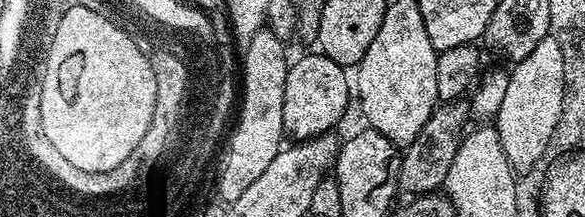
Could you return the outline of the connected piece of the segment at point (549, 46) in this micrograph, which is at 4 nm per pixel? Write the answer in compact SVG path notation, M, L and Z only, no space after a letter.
M545 37L534 51L527 55L526 59L513 64L509 72L509 83L507 84L507 92L503 97L502 107L494 118L494 124L498 131L498 139L502 139L502 151L506 151L506 159L512 165L513 170L517 174L523 175L528 173L536 164L541 164L545 158L544 143L551 133L552 125L556 122L556 117L548 117L558 113L558 99L544 101L544 55L548 55L548 59L556 57L558 59L558 42L553 37Z

